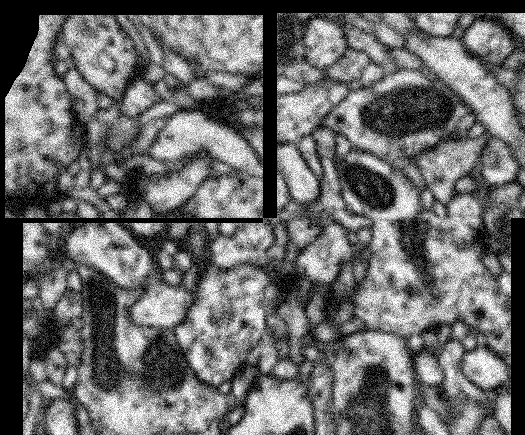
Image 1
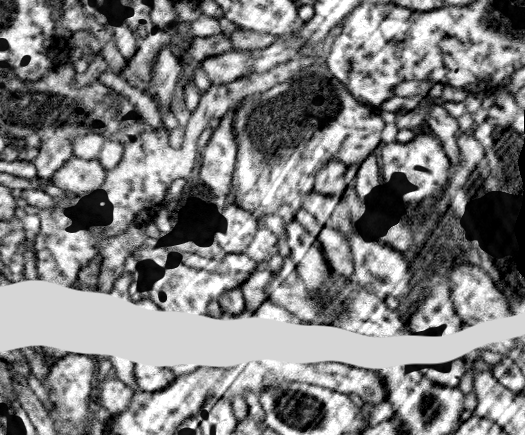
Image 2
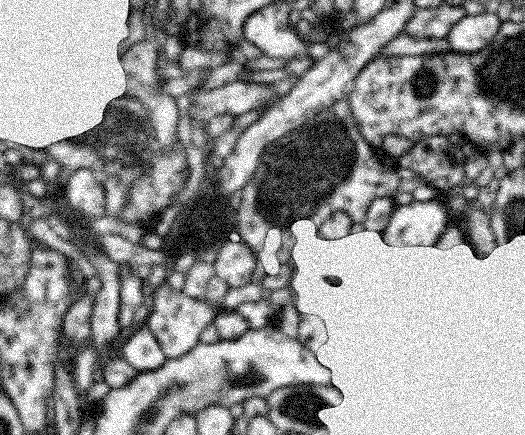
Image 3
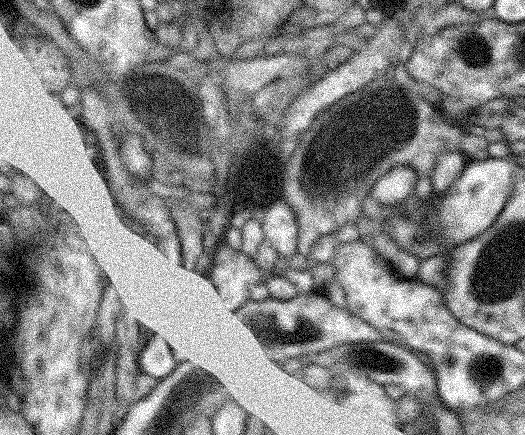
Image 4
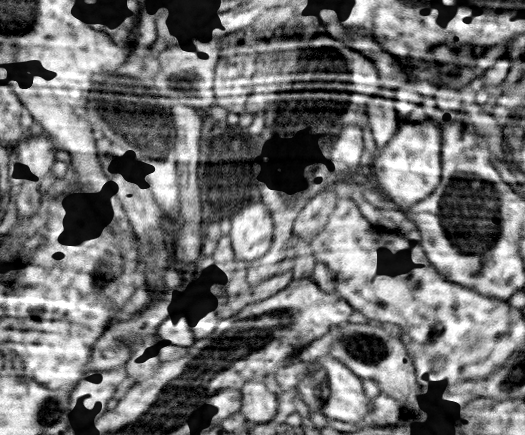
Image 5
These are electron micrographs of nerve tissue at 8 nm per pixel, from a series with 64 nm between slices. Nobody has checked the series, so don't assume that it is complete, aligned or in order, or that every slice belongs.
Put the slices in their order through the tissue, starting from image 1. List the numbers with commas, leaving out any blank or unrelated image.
1, 2, 3, 4, 5

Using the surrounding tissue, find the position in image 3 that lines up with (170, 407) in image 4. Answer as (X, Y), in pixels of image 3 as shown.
(154, 402)

